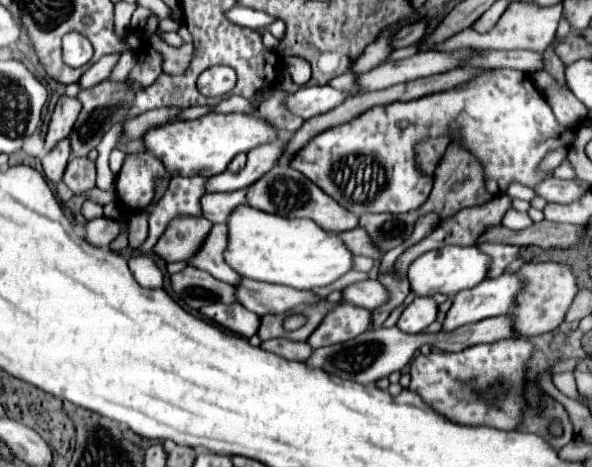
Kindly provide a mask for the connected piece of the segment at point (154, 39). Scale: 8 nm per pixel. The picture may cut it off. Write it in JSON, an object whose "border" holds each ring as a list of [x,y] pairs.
{"border":[[[151,36],[151,46],[163,54],[165,74],[185,74],[187,72],[191,64],[191,56],[193,56],[193,44],[183,44],[181,48],[173,48],[173,46],[167,46],[159,36]]]}

